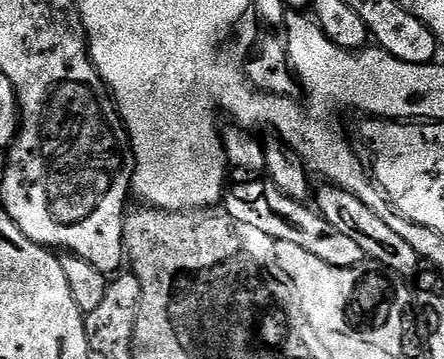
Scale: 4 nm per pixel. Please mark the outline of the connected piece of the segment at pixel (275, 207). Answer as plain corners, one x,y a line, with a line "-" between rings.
250,178
247,180
250,180
247,184
238,184
235,188
233,185
224,200
224,211
235,225
243,229
244,227
255,228
260,235
270,236
271,241
292,242
295,246
300,246
300,250
308,250
308,254
328,262
328,266
357,268
367,259
364,250
360,250
360,246
356,246
352,238
340,234
340,230
336,230
336,226
322,219
313,207
307,206
303,201
288,198
275,184
265,179

